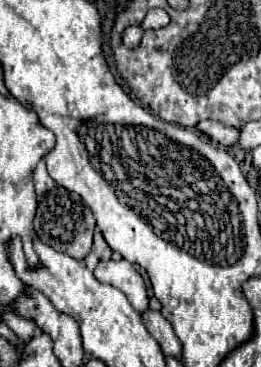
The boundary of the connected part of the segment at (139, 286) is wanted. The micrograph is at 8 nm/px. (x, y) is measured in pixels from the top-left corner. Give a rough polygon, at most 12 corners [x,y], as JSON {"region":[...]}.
{"region":[[100,261],[94,275],[148,309],[142,275],[128,261]]}

